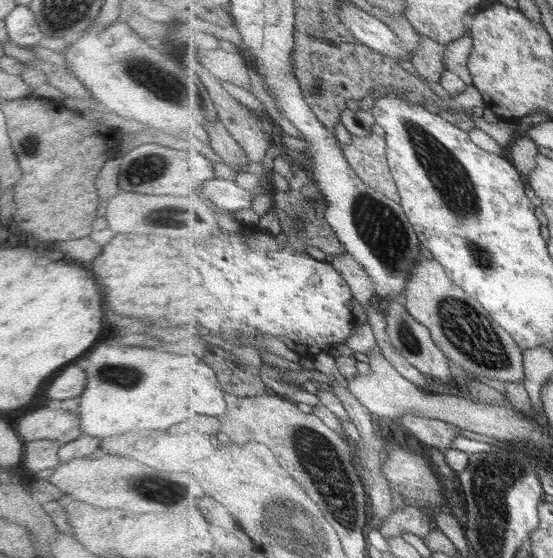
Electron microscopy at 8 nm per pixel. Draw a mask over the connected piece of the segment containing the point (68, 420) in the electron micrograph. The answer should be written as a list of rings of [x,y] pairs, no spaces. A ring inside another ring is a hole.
[[[56,404],[38,405],[30,409],[32,411],[24,413],[16,421],[16,433],[24,442],[50,439],[63,444],[81,434],[77,413],[68,412]]]

